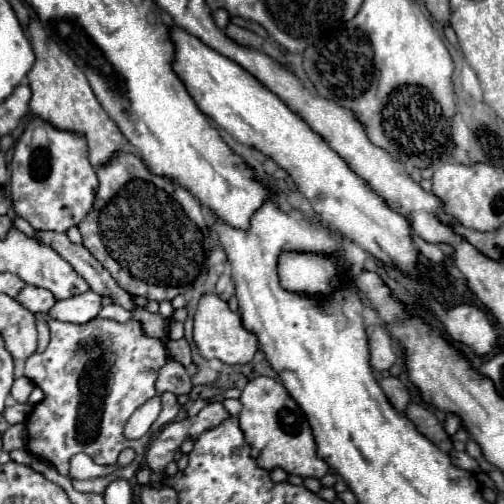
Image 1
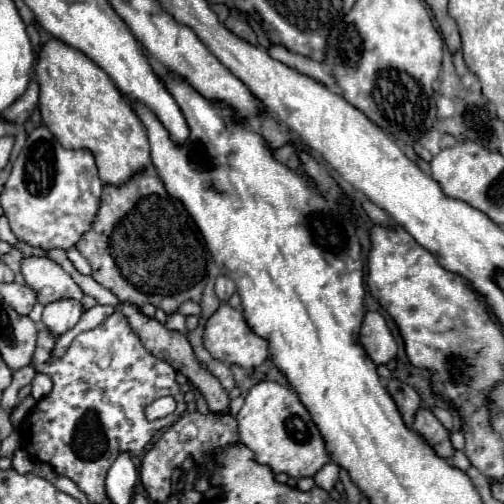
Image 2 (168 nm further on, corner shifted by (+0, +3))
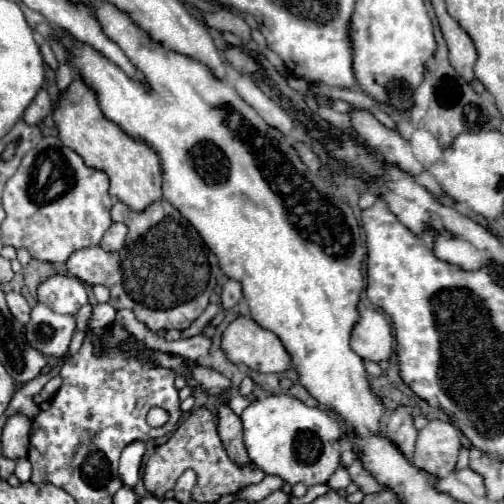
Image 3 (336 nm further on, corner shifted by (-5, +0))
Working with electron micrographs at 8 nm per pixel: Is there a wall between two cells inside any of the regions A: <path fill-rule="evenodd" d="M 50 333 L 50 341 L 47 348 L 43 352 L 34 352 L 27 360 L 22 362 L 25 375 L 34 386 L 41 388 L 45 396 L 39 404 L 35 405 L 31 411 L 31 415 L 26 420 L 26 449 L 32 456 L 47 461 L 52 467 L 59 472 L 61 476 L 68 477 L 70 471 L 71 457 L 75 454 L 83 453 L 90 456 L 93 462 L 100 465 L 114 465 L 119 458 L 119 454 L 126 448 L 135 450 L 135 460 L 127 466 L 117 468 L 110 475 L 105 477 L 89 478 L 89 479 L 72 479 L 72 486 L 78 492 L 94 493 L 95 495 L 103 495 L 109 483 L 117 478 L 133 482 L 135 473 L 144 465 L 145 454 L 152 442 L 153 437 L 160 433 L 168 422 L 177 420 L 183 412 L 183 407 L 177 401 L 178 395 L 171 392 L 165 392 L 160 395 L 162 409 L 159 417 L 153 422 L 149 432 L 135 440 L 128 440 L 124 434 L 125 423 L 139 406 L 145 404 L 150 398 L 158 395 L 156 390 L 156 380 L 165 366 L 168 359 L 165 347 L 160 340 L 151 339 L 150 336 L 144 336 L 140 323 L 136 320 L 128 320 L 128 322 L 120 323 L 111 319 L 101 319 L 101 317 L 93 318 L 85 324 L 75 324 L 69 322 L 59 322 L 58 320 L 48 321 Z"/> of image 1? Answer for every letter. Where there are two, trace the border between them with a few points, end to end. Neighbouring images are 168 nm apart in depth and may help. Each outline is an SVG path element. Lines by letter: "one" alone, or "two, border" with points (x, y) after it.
A: one

